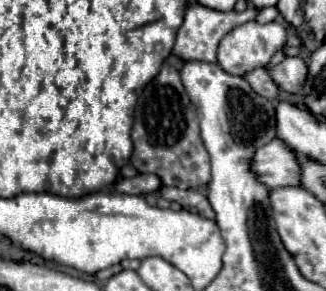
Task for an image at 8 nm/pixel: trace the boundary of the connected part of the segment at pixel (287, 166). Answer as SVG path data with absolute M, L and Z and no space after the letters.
M281 139L267 143L255 153L255 173L269 189L301 185L301 161Z

